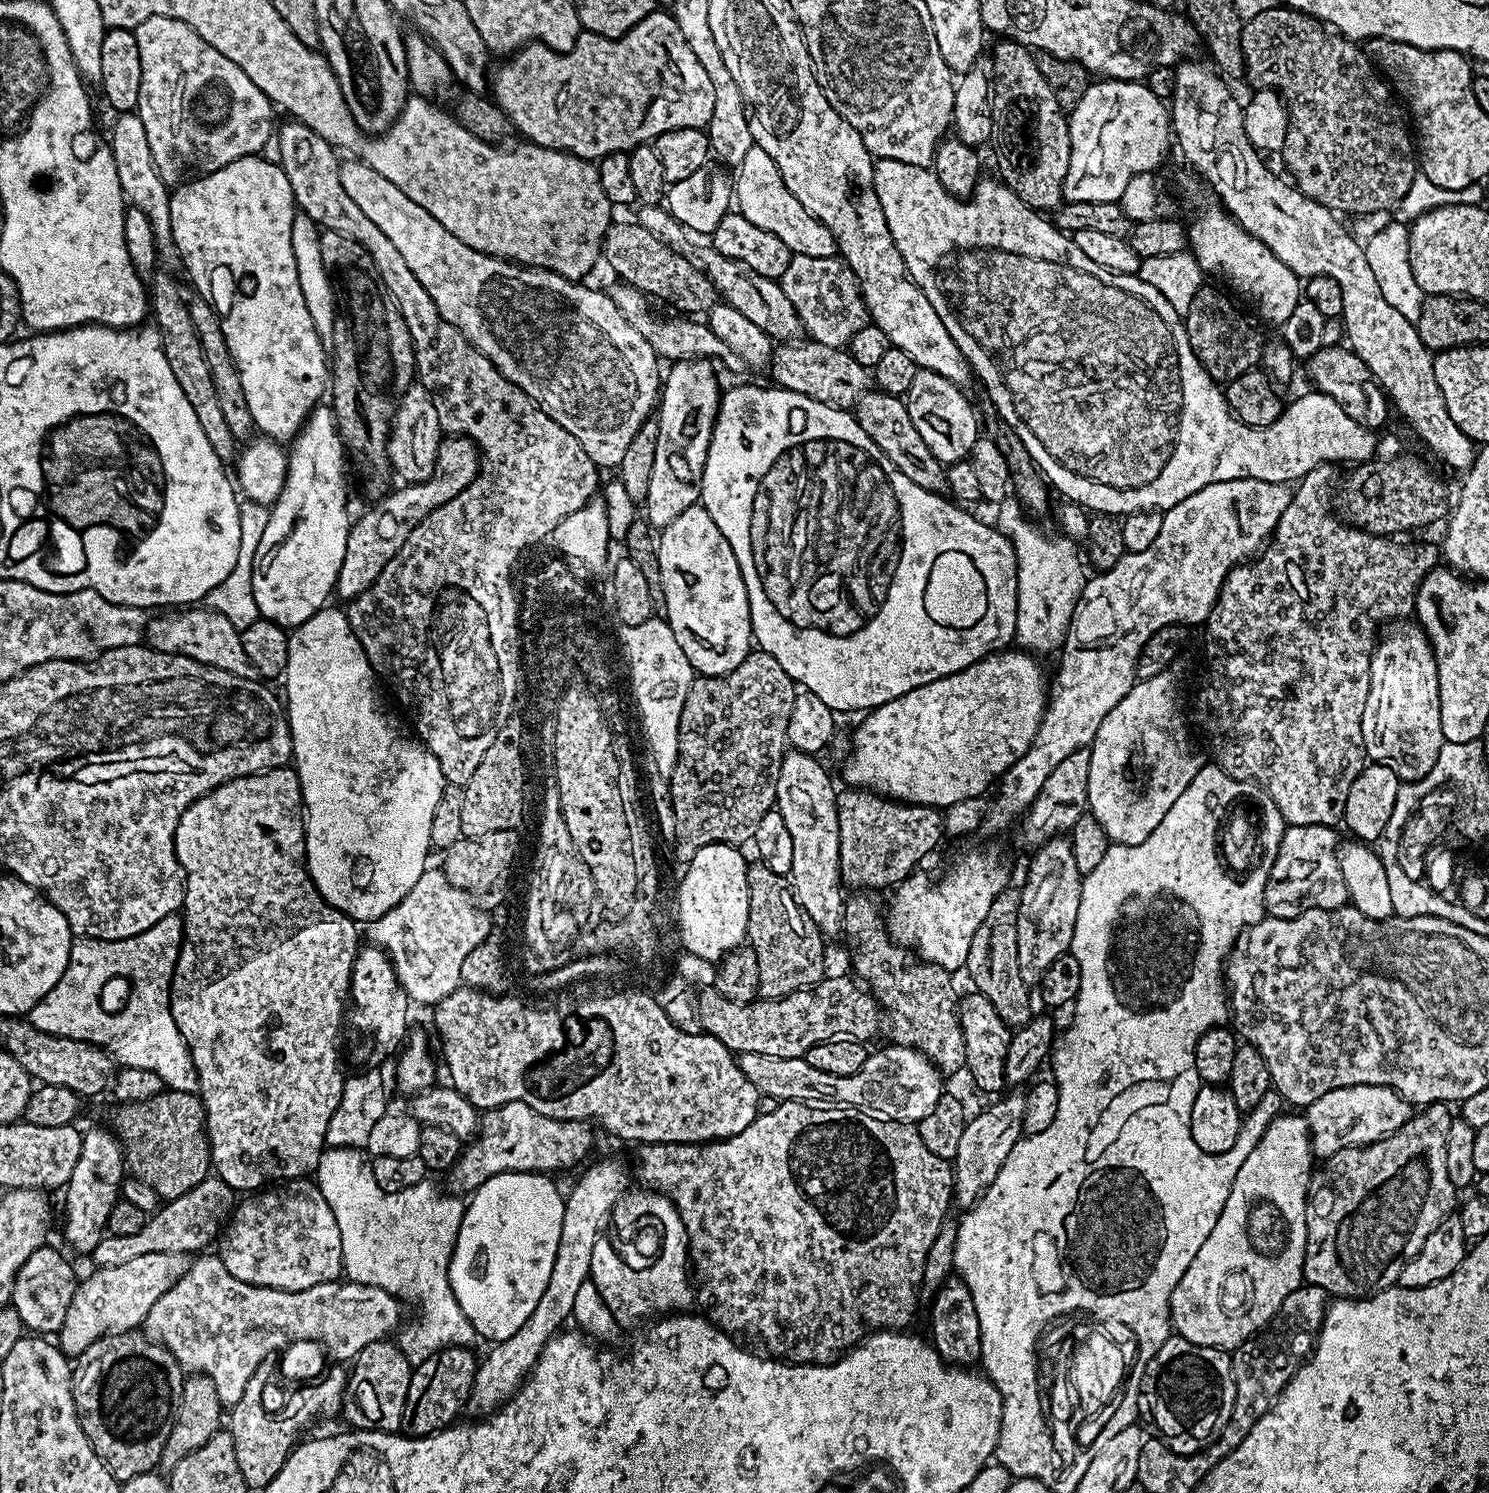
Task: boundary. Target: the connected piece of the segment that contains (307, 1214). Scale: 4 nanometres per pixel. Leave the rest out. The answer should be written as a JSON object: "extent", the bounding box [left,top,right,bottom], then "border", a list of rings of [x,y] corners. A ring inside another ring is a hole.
{"extent":[218,1178,344,1292],"border":[[[308,1178],[289,1180],[241,1199],[219,1244],[218,1255],[226,1270],[230,1270],[238,1282],[250,1282],[263,1288],[277,1288],[287,1292],[310,1290],[310,1286],[340,1280],[344,1271],[342,1234],[338,1230],[338,1221],[334,1219],[334,1210],[330,1210],[330,1202],[322,1198],[319,1186]]]}

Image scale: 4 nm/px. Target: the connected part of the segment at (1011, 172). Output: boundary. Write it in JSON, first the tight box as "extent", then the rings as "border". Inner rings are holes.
{"extent":[990,38,1070,212],"border":[[[1004,38],[999,41],[1000,45],[990,52],[992,58],[992,138],[991,143],[996,144],[996,168],[999,179],[1023,204],[1029,204],[1031,208],[1039,212],[1053,211],[1060,207],[1064,200],[1064,183],[1066,182],[1066,170],[1070,170],[1070,130],[1068,129],[1068,116],[1060,106],[1060,97],[1057,89],[1052,87],[1052,81],[1042,78],[1042,70],[1038,70],[1036,56],[1023,44]]]}

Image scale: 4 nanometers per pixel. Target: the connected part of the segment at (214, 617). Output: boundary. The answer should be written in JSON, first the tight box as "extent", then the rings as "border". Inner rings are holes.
{"extent":[146,606,260,680],"border":[[[188,606],[176,610],[173,616],[160,614],[157,620],[152,619],[146,626],[146,640],[159,652],[173,652],[176,656],[194,658],[194,662],[202,662],[206,666],[214,666],[218,670],[226,670],[226,674],[234,674],[238,678],[260,680],[258,670],[246,658],[246,649],[242,647],[241,629],[235,628],[222,614],[213,612],[207,606]]]}

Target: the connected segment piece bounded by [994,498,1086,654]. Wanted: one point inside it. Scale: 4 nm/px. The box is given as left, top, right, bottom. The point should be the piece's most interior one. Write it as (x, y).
(1050, 578)

